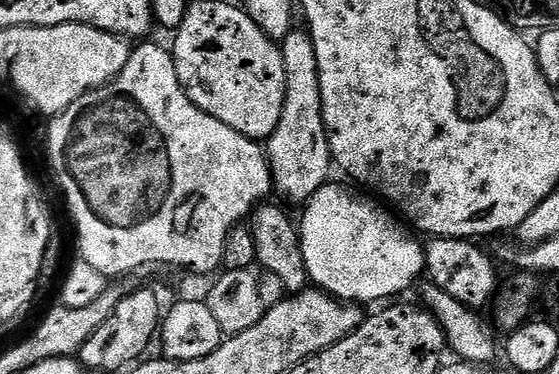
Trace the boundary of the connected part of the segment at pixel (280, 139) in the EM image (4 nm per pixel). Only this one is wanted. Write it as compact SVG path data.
M293 29L280 47L285 62L285 104L276 130L265 141L264 151L270 162L274 188L292 200L305 202L331 179L330 172L334 170L331 144L324 126L319 66L315 44L305 29Z

